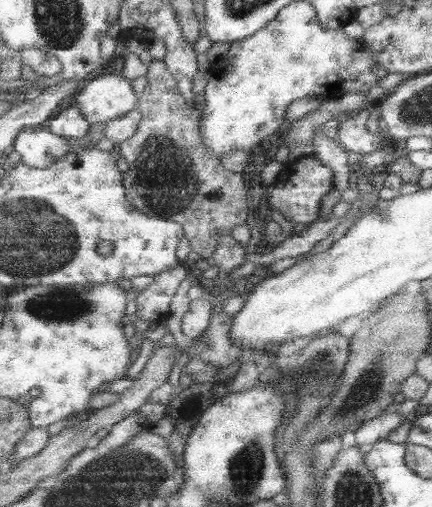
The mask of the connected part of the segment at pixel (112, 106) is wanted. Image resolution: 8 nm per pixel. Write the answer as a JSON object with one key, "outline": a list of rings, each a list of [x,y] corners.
{"outline":[[[122,73],[103,74],[81,88],[76,97],[78,109],[90,124],[109,123],[134,111],[139,102],[133,83]]]}

